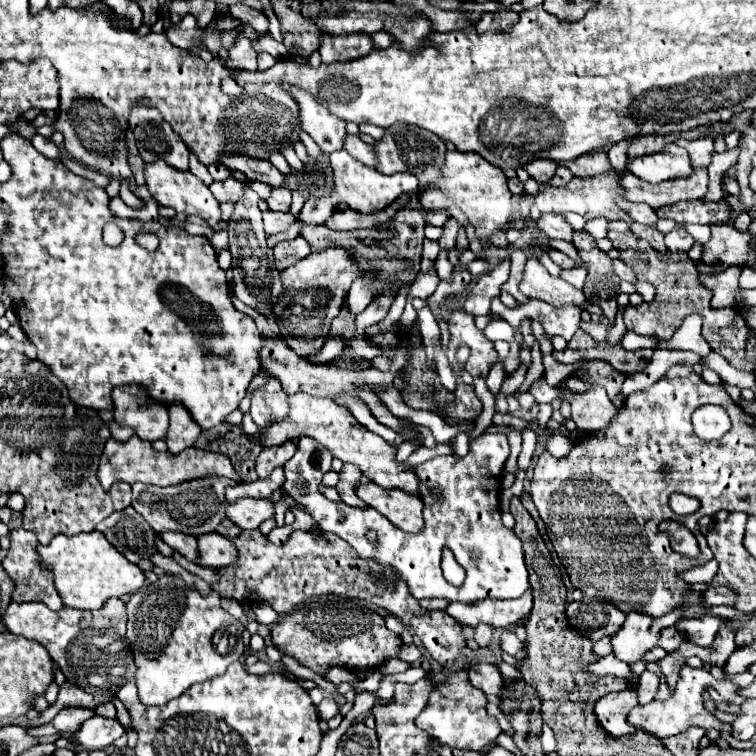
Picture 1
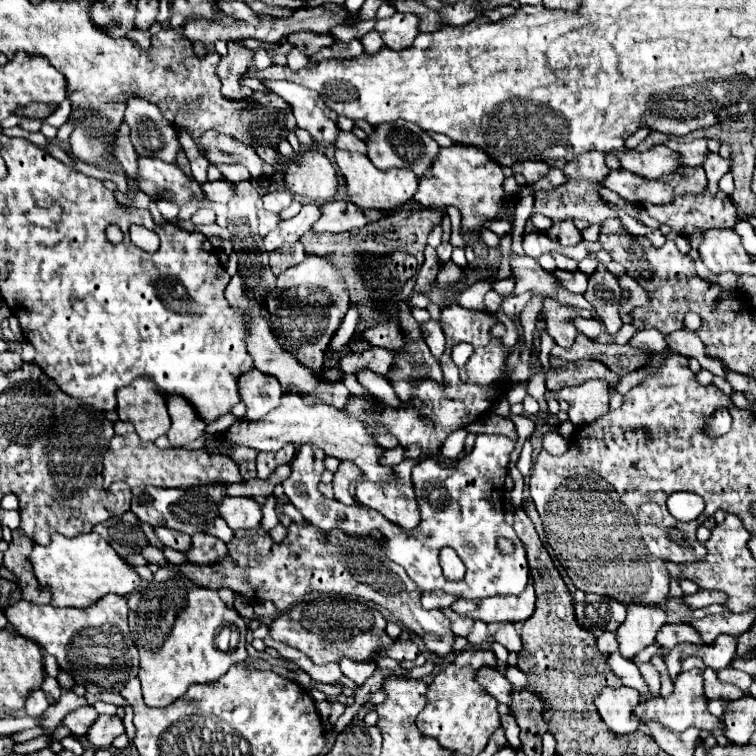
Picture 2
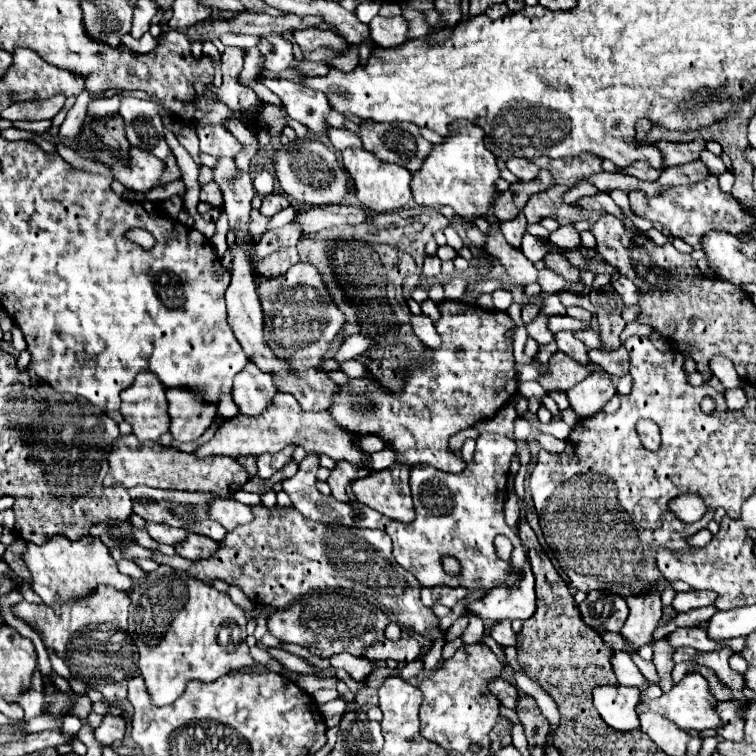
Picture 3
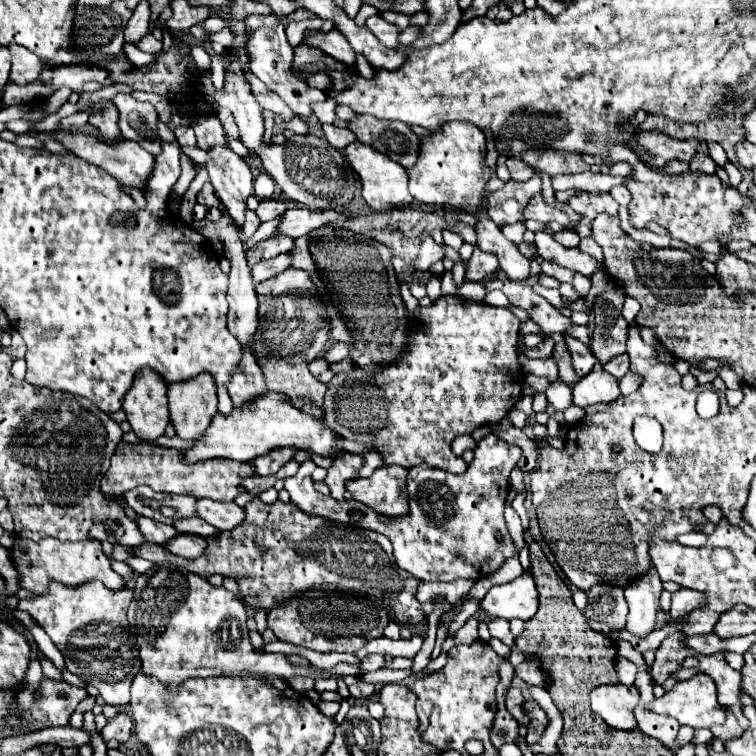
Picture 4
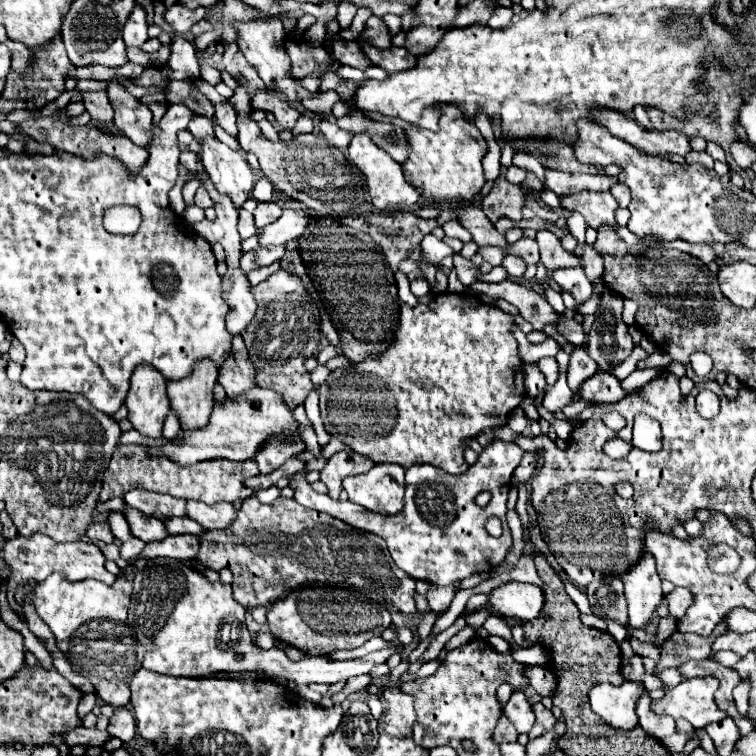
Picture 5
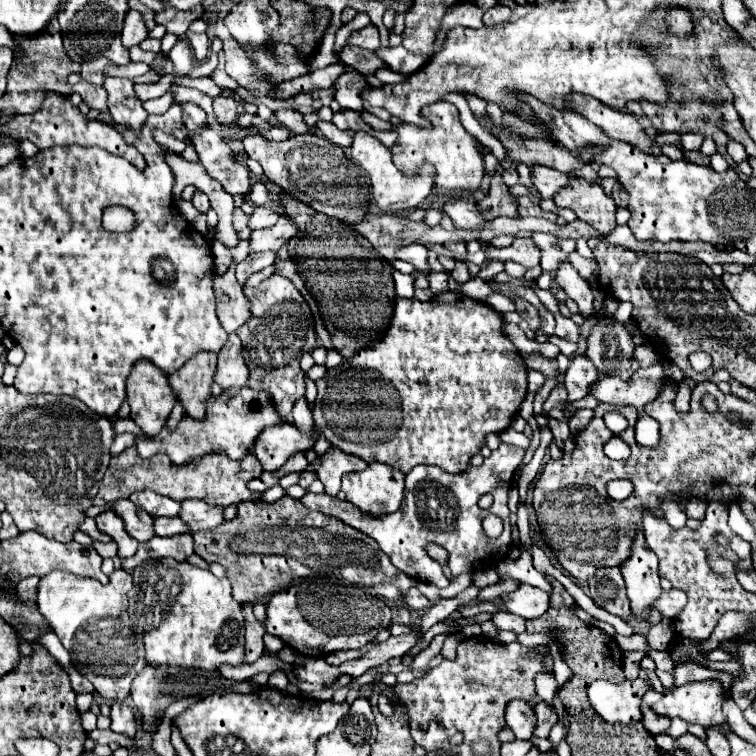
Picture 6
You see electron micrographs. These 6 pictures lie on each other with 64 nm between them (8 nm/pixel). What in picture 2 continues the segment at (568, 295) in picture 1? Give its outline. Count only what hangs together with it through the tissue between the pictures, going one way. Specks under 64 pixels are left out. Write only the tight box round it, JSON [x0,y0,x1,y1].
[512,256,566,298]

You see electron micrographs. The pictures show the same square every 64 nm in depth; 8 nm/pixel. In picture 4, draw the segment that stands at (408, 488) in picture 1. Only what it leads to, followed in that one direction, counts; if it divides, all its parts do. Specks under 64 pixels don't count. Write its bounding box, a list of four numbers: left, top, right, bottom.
[184,392,346,464]

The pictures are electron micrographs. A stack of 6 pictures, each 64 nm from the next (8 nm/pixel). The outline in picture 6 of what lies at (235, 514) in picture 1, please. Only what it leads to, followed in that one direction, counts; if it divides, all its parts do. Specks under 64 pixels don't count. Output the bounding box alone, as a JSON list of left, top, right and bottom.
[180,500,226,532]

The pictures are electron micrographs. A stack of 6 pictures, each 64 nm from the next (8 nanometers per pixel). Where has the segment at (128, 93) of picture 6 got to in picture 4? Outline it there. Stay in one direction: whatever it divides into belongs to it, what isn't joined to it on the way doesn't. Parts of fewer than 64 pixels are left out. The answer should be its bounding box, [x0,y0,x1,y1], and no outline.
[114,94,162,156]

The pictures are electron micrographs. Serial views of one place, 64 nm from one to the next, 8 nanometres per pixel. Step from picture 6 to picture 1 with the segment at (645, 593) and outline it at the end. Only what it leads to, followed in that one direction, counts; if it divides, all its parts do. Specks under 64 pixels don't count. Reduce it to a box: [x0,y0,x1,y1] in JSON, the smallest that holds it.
[612,608,682,664]

